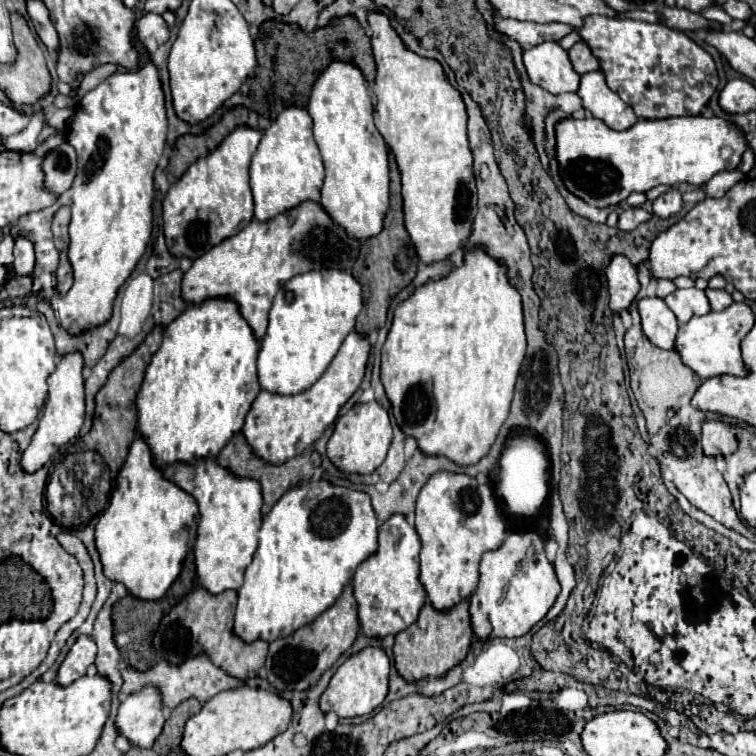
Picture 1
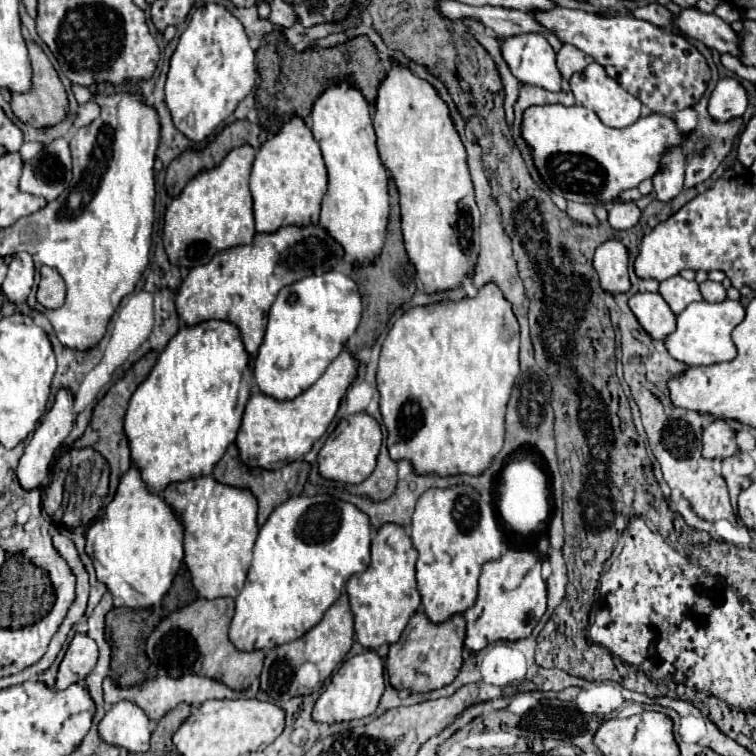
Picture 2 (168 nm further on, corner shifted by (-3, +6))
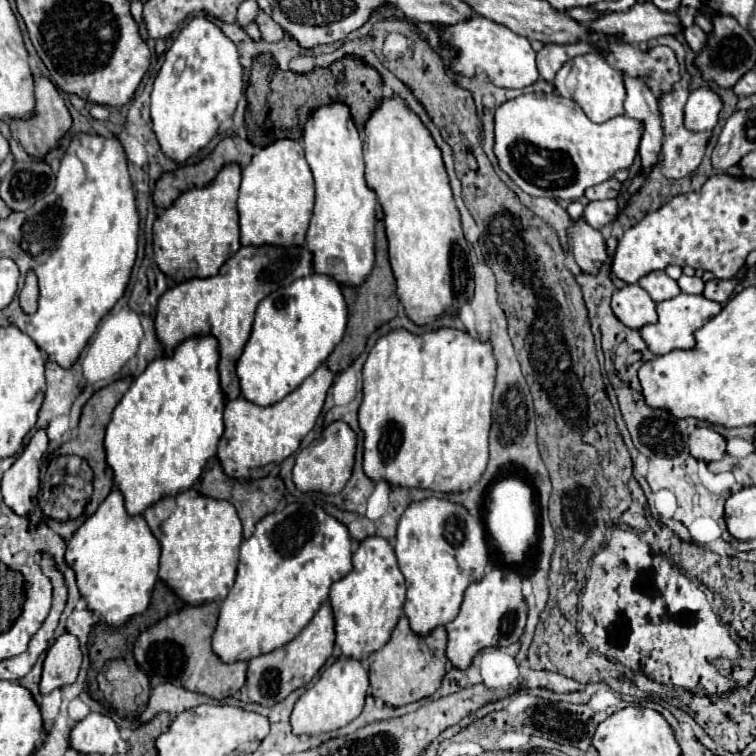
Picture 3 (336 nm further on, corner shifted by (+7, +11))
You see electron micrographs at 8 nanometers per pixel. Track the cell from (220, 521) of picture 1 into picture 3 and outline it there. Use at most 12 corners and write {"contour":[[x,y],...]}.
{"contour":[[189,489],[143,517],[159,579],[223,603],[243,541],[235,507]]}

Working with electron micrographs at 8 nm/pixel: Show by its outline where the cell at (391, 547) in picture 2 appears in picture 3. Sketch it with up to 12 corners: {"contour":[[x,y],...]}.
{"contour":[[369,537],[331,585],[335,643],[363,661],[405,603],[393,547]]}

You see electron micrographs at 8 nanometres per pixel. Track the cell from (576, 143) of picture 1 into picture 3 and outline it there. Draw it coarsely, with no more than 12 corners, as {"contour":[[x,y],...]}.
{"contour":[[557,93],[495,109],[499,169],[581,199],[635,161],[641,123]]}

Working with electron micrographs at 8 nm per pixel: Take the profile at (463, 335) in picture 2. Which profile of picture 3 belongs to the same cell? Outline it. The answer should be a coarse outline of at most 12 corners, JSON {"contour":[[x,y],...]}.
{"contour":[[465,331],[381,337],[365,475],[461,493],[489,459],[495,363]]}

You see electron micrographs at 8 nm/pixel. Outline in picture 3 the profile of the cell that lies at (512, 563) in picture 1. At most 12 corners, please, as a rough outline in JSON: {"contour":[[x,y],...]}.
{"contour":[[493,567],[445,625],[447,659],[519,641],[521,577]]}

